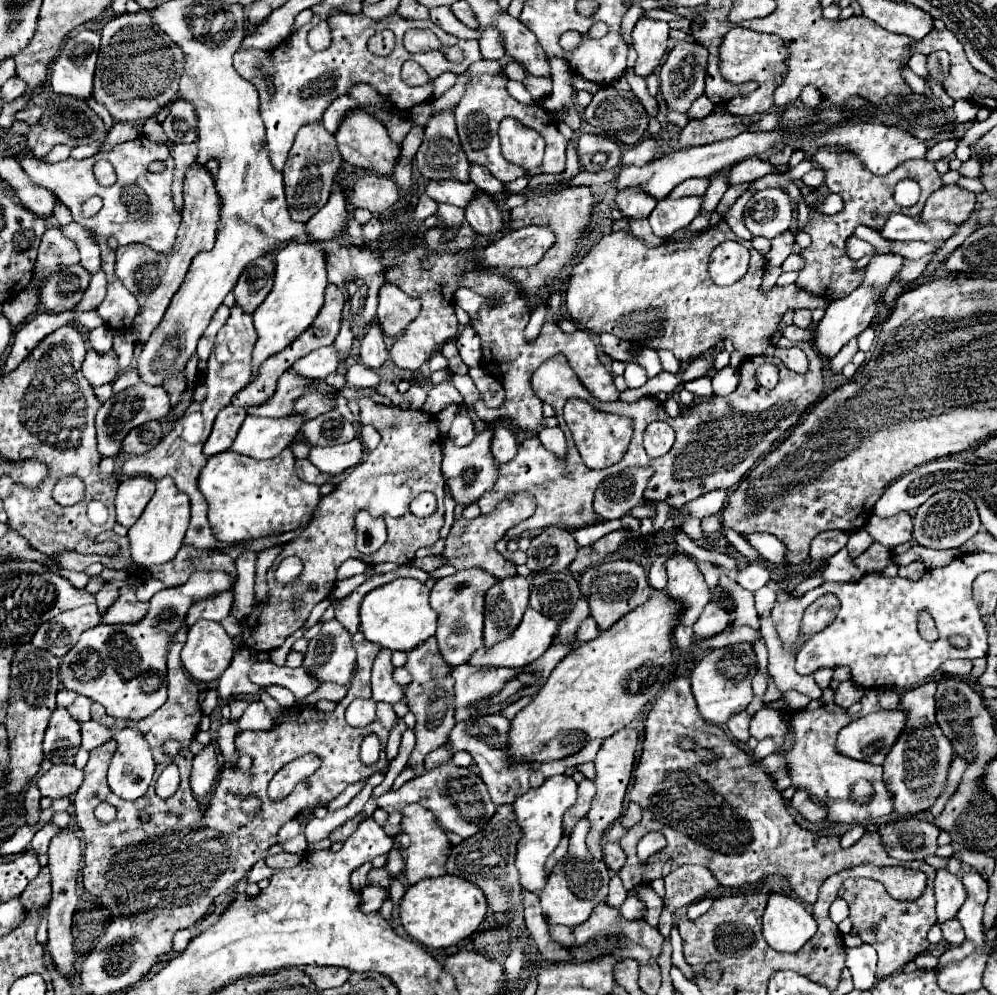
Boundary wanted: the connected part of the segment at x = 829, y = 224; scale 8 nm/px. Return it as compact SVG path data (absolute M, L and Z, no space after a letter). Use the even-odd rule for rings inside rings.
M817 152L813 160L819 164L819 168L825 170L827 188L831 192L837 192L843 198L845 208L833 216L811 214L809 224L805 226L805 232L809 232L811 236L811 246L801 250L805 266L799 270L797 286L807 290L809 294L827 296L829 300L835 300L835 298L847 296L853 288L857 288L857 282L861 282L861 276L863 276L863 270L855 270L855 262L845 252L845 240L853 234L855 226L865 224L877 230L881 228L881 224L885 224L885 216L889 216L889 212L905 212L909 216L917 216L923 210L925 200L935 190L943 188L943 182L941 182L941 174L935 170L935 164L929 160L907 160L905 164L897 166L893 172L885 176L875 176L867 172L865 168L861 168L861 164L857 164L857 158L849 156L847 152ZM905 178L913 178L921 186L921 198L911 208L901 208L893 200L895 184Z

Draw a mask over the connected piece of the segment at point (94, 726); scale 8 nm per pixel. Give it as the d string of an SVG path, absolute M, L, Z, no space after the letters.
M95 720L81 722L81 748L93 750L93 748L97 748L99 744L103 744L111 738L115 738L115 734L107 726L97 724Z

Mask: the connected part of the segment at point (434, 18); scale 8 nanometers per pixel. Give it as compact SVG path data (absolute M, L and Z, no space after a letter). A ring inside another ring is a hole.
M439 6L439 8L431 8L431 22L435 22L439 28L443 28L445 32L457 36L457 38L465 38L465 40L481 40L481 32L473 30L469 26L465 26L463 22L459 22L453 12L449 12L447 6Z

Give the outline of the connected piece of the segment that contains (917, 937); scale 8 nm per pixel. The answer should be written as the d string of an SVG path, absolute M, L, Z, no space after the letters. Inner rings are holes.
M917 862L917 870L923 870L929 878L925 894L917 898L915 902L897 902L893 900L883 884L877 884L875 880L847 880L841 886L839 896L849 904L851 908L851 924L857 936L871 944L879 954L879 966L877 966L877 978L885 978L889 974L899 972L907 962L911 962L917 954L925 952L929 948L927 930L937 922L935 916L935 892L933 892L933 880L935 880L935 868L927 862ZM877 924L877 934L871 934L871 926Z

